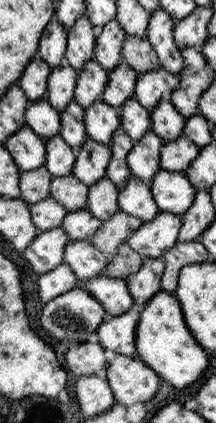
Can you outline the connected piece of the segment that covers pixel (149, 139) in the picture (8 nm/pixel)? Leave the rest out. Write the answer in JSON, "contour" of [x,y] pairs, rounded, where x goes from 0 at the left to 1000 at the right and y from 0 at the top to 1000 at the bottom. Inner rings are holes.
{"contour":[[[694,310],[616,340],[611,355],[583,364],[597,407],[676,435],[704,433],[741,390],[731,371],[755,338]]]}

